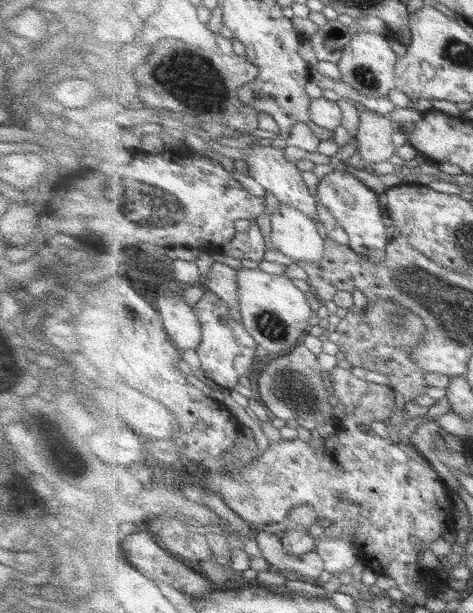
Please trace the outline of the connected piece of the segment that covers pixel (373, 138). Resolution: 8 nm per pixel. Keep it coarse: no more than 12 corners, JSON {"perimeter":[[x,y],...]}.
{"perimeter":[[364,109],[357,139],[365,167],[396,155],[391,117]]}

